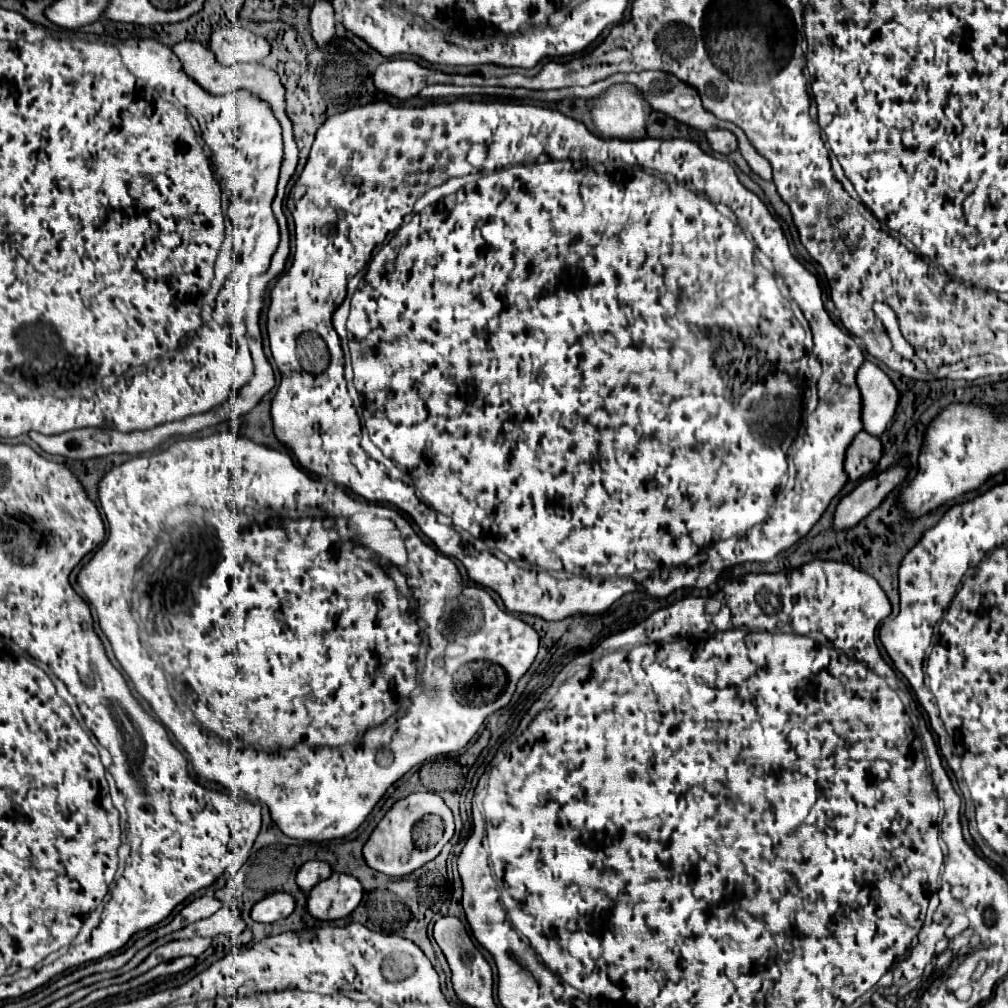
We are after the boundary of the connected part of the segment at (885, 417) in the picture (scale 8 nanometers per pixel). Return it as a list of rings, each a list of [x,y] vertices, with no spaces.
[[[865,360],[857,370],[857,386],[861,390],[863,430],[871,436],[881,436],[895,414],[899,392],[889,376],[869,360]]]

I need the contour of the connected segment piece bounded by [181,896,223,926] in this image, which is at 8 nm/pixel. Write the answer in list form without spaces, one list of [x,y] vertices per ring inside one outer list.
[[[203,896],[203,898],[197,898],[193,900],[191,904],[187,904],[183,910],[181,910],[181,918],[183,918],[183,926],[191,924],[191,922],[197,922],[197,920],[203,920],[203,918],[209,918],[213,912],[217,912],[223,904],[213,898],[213,896]]]

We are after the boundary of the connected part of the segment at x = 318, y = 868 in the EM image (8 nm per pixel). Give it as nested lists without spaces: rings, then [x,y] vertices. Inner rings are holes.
[[[309,860],[301,866],[301,870],[297,872],[297,886],[303,892],[309,892],[315,884],[319,884],[321,880],[325,880],[331,874],[331,866],[327,862],[317,862],[317,860]]]

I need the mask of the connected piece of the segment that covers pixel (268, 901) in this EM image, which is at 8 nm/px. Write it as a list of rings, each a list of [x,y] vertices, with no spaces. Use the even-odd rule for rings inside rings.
[[[271,894],[259,900],[251,908],[251,918],[261,924],[273,924],[277,920],[287,918],[295,908],[295,902],[289,894]]]

